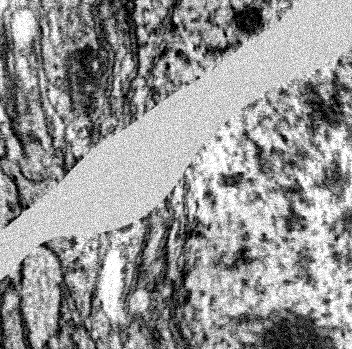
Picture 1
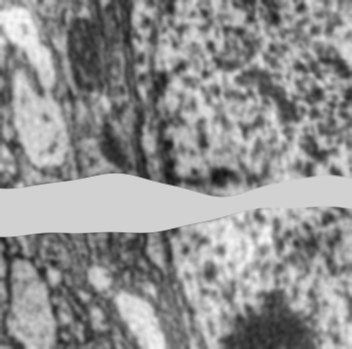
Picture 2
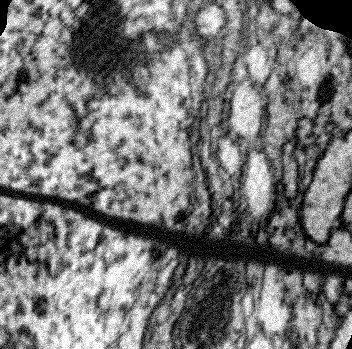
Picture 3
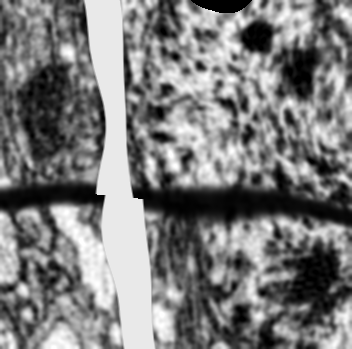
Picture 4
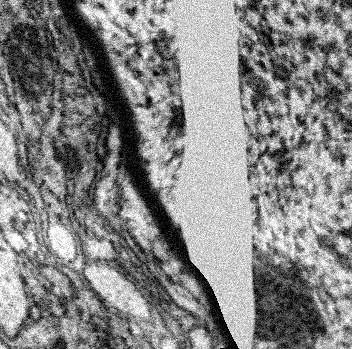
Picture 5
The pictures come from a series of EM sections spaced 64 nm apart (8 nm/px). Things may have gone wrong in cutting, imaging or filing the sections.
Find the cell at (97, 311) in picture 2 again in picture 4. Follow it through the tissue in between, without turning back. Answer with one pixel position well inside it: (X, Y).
(29, 219)

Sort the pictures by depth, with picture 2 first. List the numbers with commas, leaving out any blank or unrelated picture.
2, 5, 3, 1, 4

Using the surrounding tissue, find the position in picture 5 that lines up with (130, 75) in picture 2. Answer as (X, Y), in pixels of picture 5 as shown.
(87, 68)

